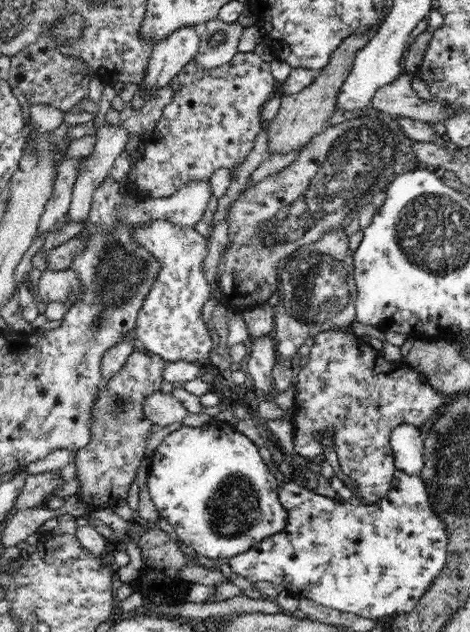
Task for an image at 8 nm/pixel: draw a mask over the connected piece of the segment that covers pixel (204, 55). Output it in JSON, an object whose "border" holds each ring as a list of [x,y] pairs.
{"border":[[[209,21],[197,28],[200,46],[194,60],[203,69],[229,63],[238,52],[238,43],[245,27],[237,23]]]}

